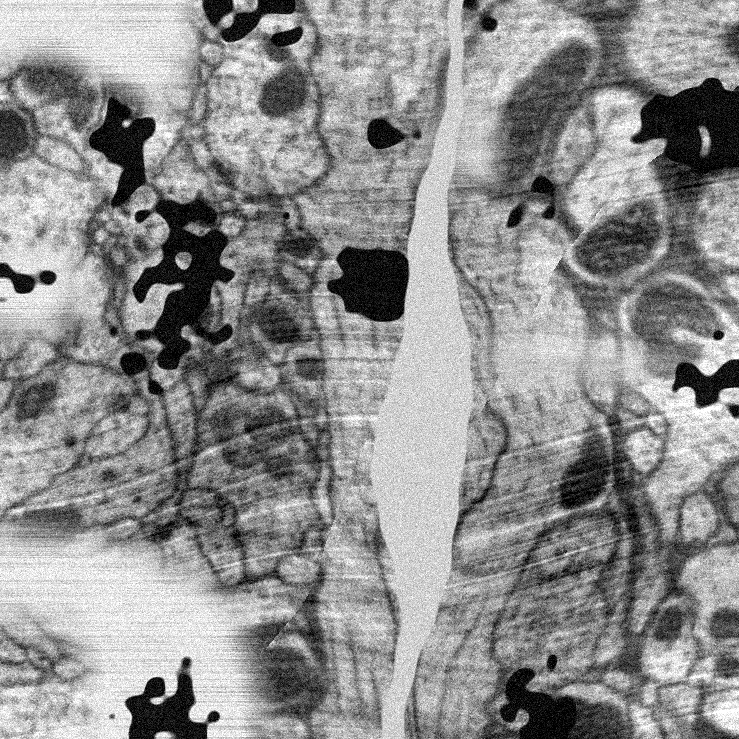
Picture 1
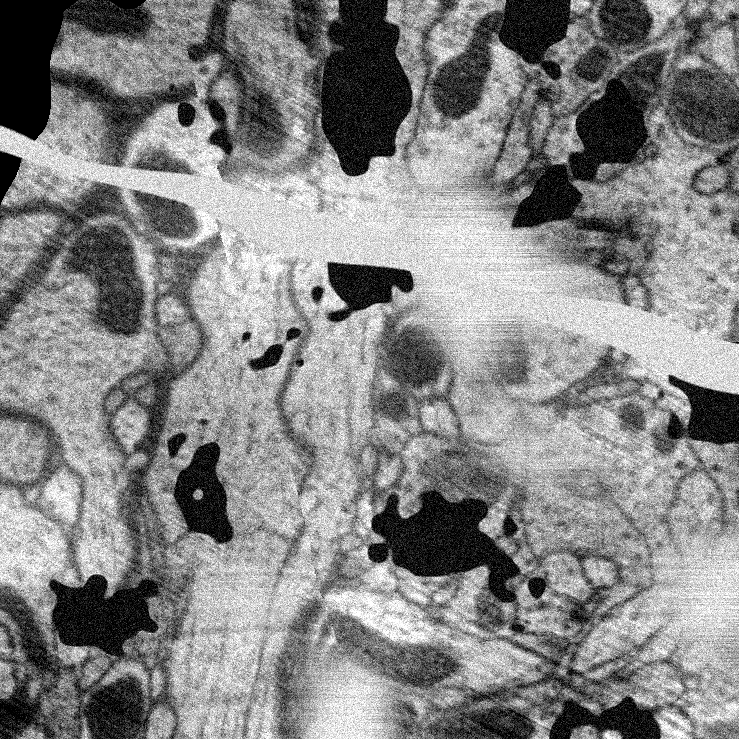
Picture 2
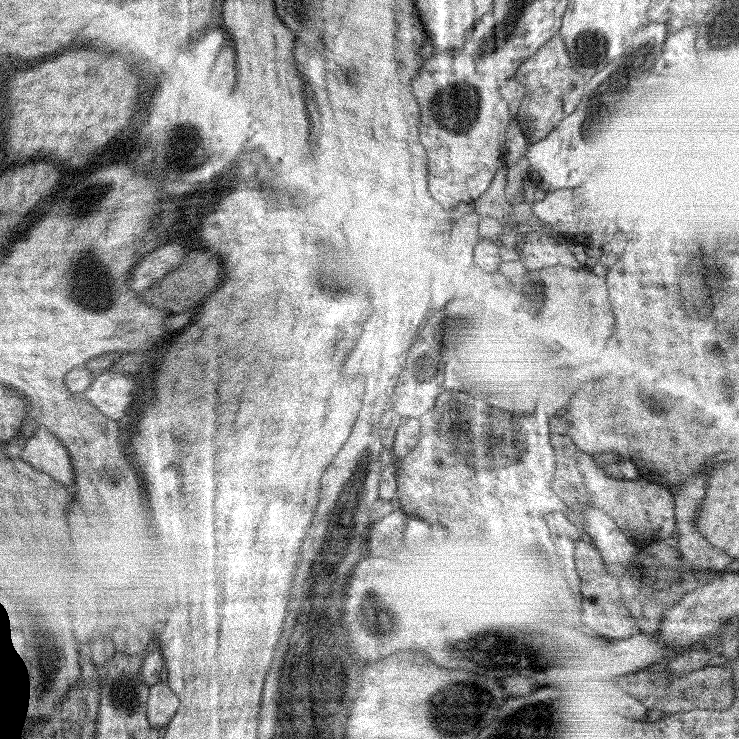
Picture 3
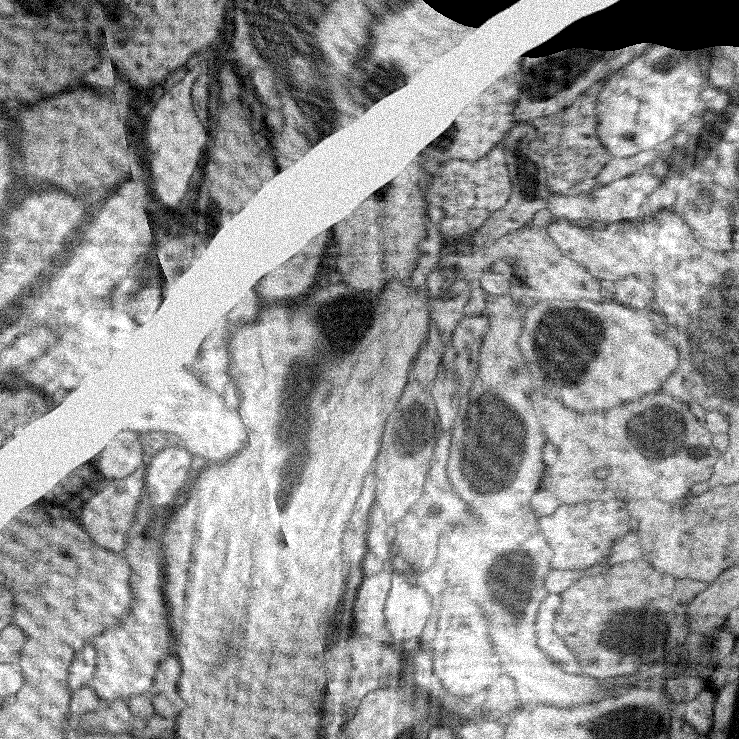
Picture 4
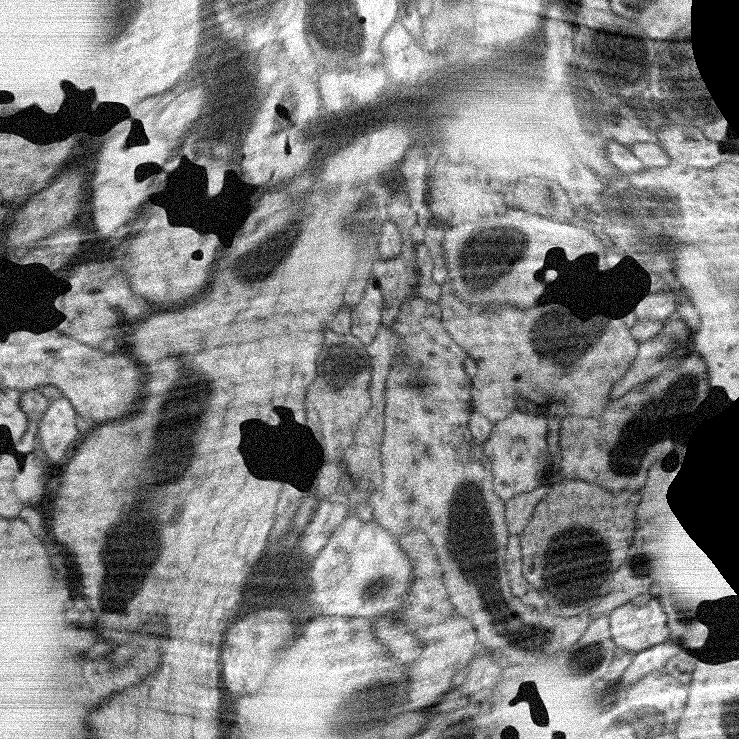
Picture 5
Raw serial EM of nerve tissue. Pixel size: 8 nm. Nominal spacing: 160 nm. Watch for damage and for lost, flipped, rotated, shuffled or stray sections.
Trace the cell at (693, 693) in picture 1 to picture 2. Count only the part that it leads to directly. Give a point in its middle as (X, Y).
(60, 708)

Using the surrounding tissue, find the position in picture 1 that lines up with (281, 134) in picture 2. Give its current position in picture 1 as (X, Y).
(493, 174)

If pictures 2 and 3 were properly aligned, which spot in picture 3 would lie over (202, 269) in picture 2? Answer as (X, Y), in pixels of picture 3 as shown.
(204, 205)

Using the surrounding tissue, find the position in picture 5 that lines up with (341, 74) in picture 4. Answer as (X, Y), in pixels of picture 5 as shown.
(306, 5)

